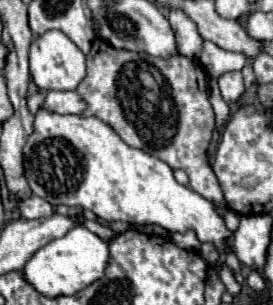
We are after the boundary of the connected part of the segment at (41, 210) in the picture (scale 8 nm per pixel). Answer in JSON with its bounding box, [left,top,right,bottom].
[16,195,56,219]

